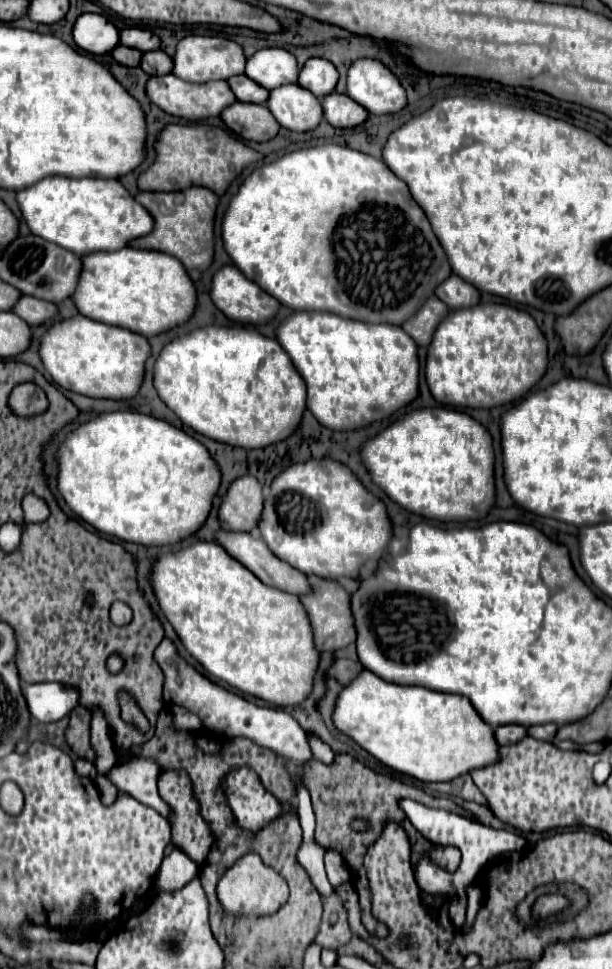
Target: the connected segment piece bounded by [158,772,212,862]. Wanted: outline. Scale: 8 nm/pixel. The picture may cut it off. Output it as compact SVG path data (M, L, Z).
M174 772L174 774L160 774L158 778L158 788L160 788L160 796L162 800L166 800L172 808L172 844L178 846L182 852L186 852L194 862L202 862L212 846L212 834L210 828L206 826L206 822L202 820L200 812L198 812L198 802L194 800L194 792L190 786L190 780L186 778L186 774L182 772Z

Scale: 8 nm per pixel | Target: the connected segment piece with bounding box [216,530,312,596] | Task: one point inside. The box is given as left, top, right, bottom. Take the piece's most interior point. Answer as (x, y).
(250, 549)

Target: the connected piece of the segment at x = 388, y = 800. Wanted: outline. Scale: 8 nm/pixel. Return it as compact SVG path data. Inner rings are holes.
M336 754L334 762L332 764L322 764L318 760L310 760L304 764L304 770L302 770L302 784L306 784L308 792L310 792L310 798L312 798L312 806L314 806L314 814L316 814L316 832L314 832L314 840L324 848L324 850L334 850L338 854L344 854L346 852L346 864L354 876L354 884L356 884L356 890L358 890L358 896L360 896L360 904L362 904L362 924L364 928L368 930L370 936L374 938L388 938L390 936L390 930L386 924L382 924L380 920L376 920L372 916L372 902L370 902L370 888L368 888L368 878L366 878L366 868L362 864L360 868L360 856L364 858L366 854L366 848L376 842L376 838L380 838L386 822L398 822L408 838L410 838L410 864L412 864L412 870L416 868L418 860L422 856L428 856L436 866L444 868L444 870L450 870L454 872L456 866L460 864L460 852L458 848L454 846L440 846L440 844L432 844L428 842L422 834L418 834L418 830L414 830L414 826L410 824L410 820L406 818L404 810L398 808L398 800L404 800L404 798L410 798L410 800L416 800L428 808L442 808L442 810L448 810L448 812L454 812L454 814L460 814L460 816L466 816L466 818L472 818L472 814L464 808L460 808L458 804L454 804L454 800L450 798L436 798L432 794L426 794L424 790L420 788L414 788L414 786L408 786L408 784L402 784L400 780L396 778L390 778L390 776L384 776L384 774L378 774L370 768L366 768L360 760L356 760L352 754ZM368 812L376 812L376 822L372 824L372 830L364 832L364 834L358 834L358 832L352 832L350 830L350 822L352 818L360 816L360 818L366 818Z

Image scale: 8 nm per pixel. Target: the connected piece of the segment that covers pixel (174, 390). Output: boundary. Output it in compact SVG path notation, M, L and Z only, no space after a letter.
M206 326L184 334L164 346L156 370L154 386L158 396L194 432L222 444L240 448L264 448L290 438L300 426L306 410L306 382L290 362L278 340L262 336L256 328L244 326Z

